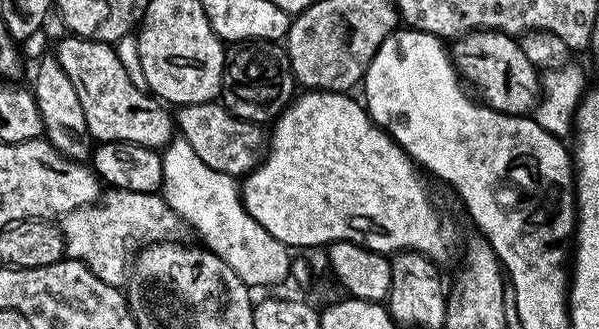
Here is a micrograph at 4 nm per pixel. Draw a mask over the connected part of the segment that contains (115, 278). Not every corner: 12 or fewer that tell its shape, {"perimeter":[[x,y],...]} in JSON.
{"perimeter":[[104,191],[62,213],[66,259],[122,289],[131,244],[185,230],[159,192]]}

